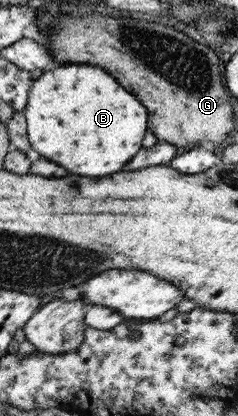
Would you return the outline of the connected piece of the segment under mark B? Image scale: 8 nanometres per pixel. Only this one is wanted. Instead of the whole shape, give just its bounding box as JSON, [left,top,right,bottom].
[21,64,148,178]

